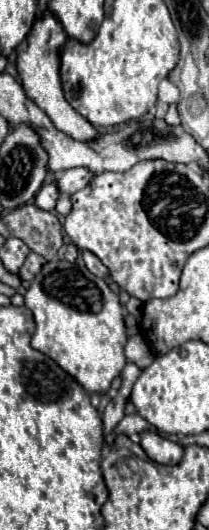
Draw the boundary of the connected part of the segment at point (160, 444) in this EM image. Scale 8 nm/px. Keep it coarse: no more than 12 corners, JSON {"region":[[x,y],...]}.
{"region":[[141,432],[141,448],[153,462],[173,466],[183,448],[155,432]]}

